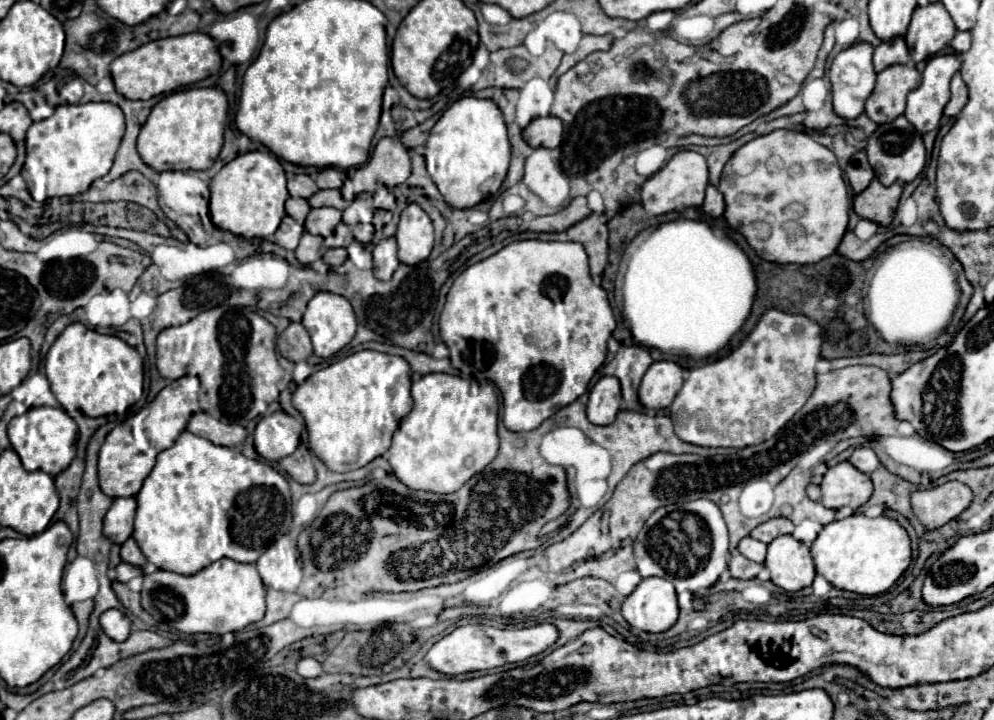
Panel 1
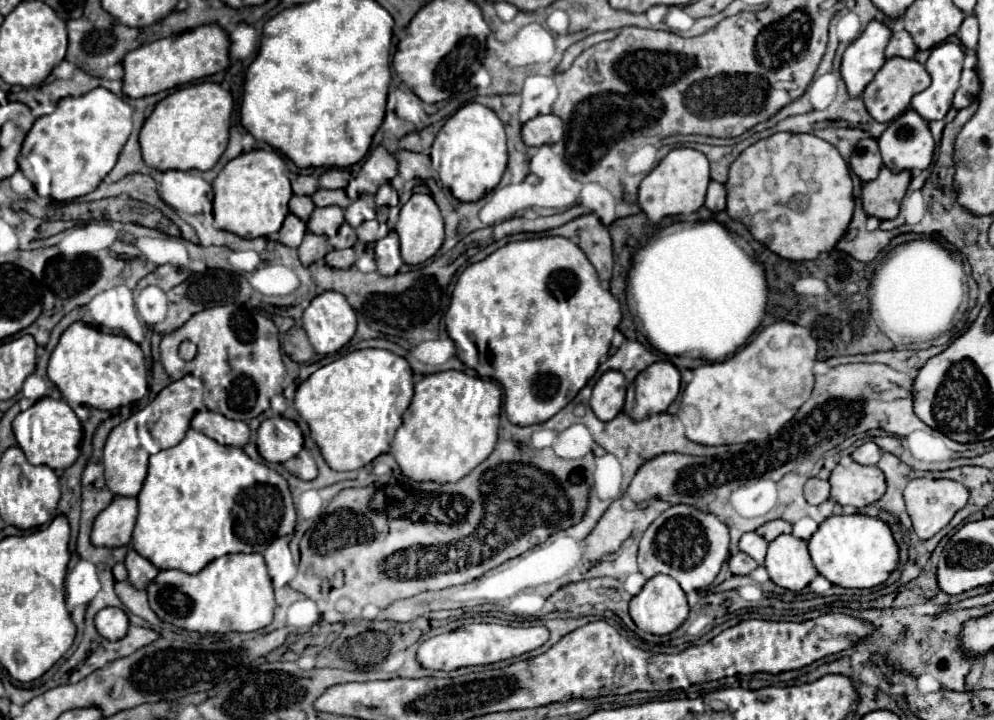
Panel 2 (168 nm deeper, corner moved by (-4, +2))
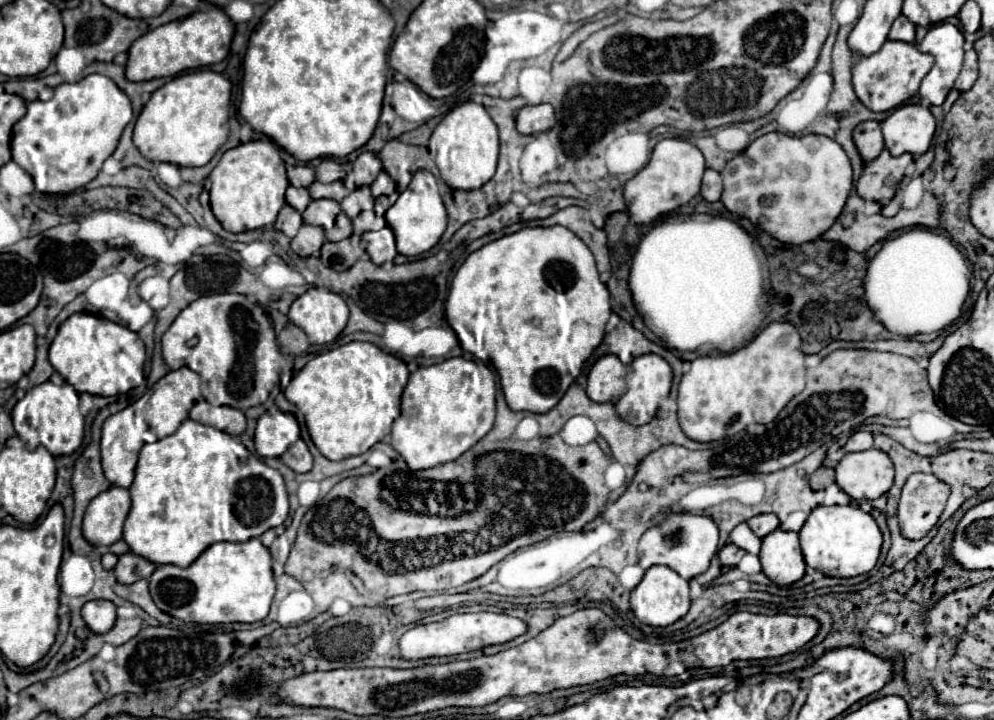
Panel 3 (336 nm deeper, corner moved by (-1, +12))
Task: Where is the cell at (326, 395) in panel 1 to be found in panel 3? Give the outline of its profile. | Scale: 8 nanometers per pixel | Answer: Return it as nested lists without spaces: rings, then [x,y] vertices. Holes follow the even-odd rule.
[[[350,342],[312,358],[284,390],[304,414],[314,446],[328,460],[364,454],[386,434],[400,416],[400,396],[408,382],[406,364],[370,342]]]

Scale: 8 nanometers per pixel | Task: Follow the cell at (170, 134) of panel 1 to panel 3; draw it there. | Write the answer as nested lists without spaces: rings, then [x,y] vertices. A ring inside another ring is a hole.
[[[198,70],[172,78],[158,88],[134,126],[134,144],[140,154],[152,162],[170,162],[176,166],[204,166],[228,140],[228,108],[232,84],[218,72]]]

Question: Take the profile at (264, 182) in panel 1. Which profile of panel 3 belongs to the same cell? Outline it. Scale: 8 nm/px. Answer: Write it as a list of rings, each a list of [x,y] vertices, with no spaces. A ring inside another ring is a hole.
[[[250,140],[226,150],[208,178],[212,182],[212,212],[228,232],[248,232],[274,224],[278,210],[286,204],[284,192],[290,186],[284,160],[280,158],[278,146],[272,140]]]

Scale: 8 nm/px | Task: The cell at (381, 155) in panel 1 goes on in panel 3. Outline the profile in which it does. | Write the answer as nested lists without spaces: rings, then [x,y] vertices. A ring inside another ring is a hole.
[[[364,152],[364,154],[360,154],[356,158],[354,168],[352,168],[350,176],[348,176],[348,182],[352,186],[356,186],[356,188],[358,186],[368,186],[368,184],[372,184],[376,180],[380,170],[382,170],[382,164],[380,164],[378,156],[372,154],[372,152]]]

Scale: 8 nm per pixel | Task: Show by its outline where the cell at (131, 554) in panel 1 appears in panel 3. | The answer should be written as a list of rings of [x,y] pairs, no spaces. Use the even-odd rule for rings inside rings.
[[[128,552],[128,554],[120,556],[118,564],[114,566],[114,574],[120,584],[132,584],[136,580],[148,578],[154,572],[154,568],[156,566],[152,562],[148,562],[146,558],[138,556],[134,552]]]

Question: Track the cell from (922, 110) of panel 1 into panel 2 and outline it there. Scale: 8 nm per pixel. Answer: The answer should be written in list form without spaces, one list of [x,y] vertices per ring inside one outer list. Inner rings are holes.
[[[943,42],[931,50],[925,70],[931,76],[931,86],[915,94],[911,108],[927,122],[943,120],[951,108],[953,94],[959,88],[963,68],[963,50],[953,42]]]

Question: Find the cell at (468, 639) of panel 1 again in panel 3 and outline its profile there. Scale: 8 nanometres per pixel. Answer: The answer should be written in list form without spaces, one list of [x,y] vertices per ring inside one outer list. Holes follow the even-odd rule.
[[[478,612],[478,614],[454,614],[446,620],[420,624],[406,630],[400,638],[400,654],[406,660],[420,660],[428,656],[456,656],[462,652],[480,650],[492,644],[504,644],[526,632],[526,624],[518,618],[512,618],[502,612]]]

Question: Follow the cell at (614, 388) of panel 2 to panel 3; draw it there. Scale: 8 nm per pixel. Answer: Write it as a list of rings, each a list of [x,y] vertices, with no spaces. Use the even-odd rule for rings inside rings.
[[[606,354],[592,366],[586,392],[594,402],[614,402],[626,392],[626,366],[618,356]]]

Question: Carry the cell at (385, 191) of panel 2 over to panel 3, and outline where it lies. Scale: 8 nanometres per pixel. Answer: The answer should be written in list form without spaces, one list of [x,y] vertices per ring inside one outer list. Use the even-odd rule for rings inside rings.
[[[380,172],[378,178],[372,182],[370,188],[372,188],[372,196],[374,196],[374,198],[376,198],[376,196],[382,196],[382,194],[390,196],[390,194],[396,192],[396,184],[392,182],[392,178],[390,178],[386,172]]]

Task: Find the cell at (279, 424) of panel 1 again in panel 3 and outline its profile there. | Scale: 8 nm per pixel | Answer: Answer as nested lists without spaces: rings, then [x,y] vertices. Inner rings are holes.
[[[276,410],[272,414],[266,412],[258,418],[254,444],[256,444],[256,452],[260,456],[278,458],[298,438],[300,438],[300,428],[298,428],[298,422],[292,414]]]

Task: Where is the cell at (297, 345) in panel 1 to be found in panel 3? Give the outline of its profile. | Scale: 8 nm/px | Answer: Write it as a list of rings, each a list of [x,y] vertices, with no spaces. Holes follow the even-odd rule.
[[[288,324],[288,326],[278,334],[278,344],[280,344],[282,352],[292,354],[292,356],[302,354],[302,352],[310,346],[306,334],[304,334],[298,326],[294,326],[294,324]]]

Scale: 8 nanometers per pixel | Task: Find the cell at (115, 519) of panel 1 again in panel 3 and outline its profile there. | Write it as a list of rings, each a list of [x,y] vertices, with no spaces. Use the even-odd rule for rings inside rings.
[[[112,486],[96,496],[84,514],[82,532],[92,546],[112,546],[122,538],[122,526],[130,510],[130,494],[126,488]]]

